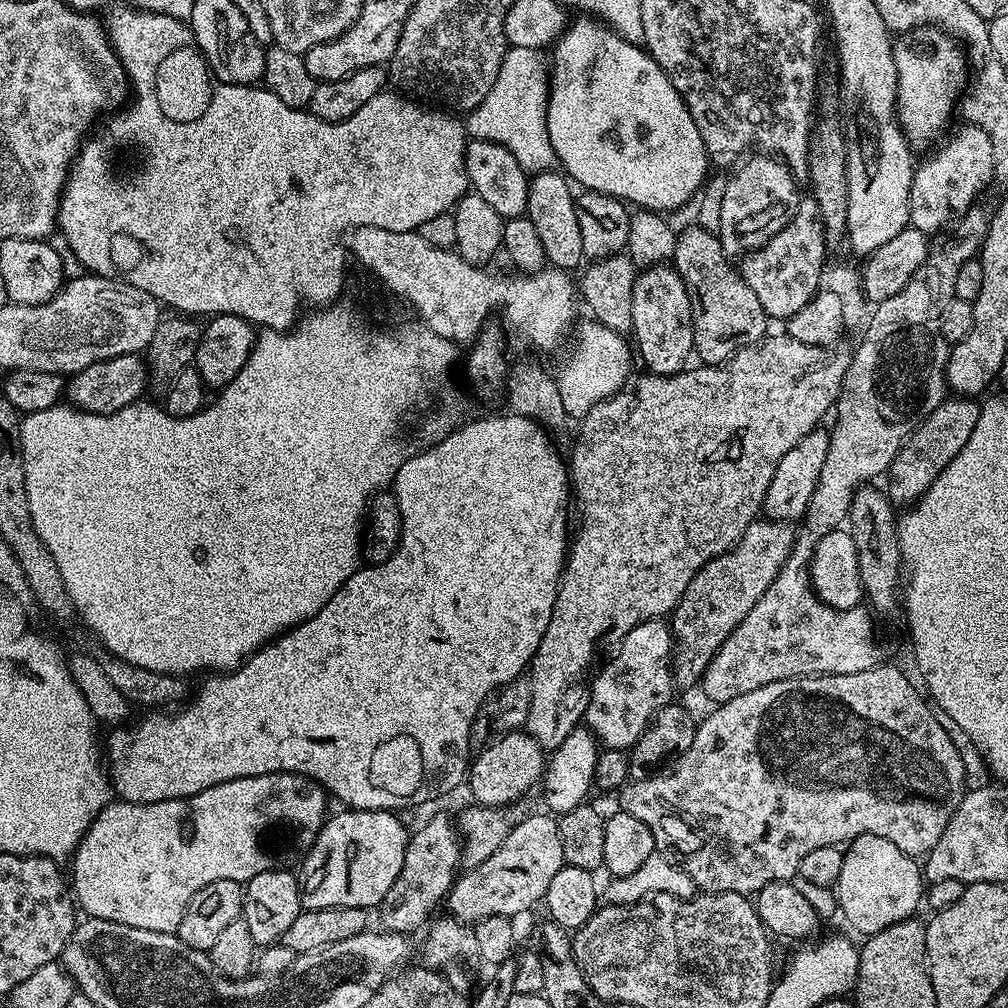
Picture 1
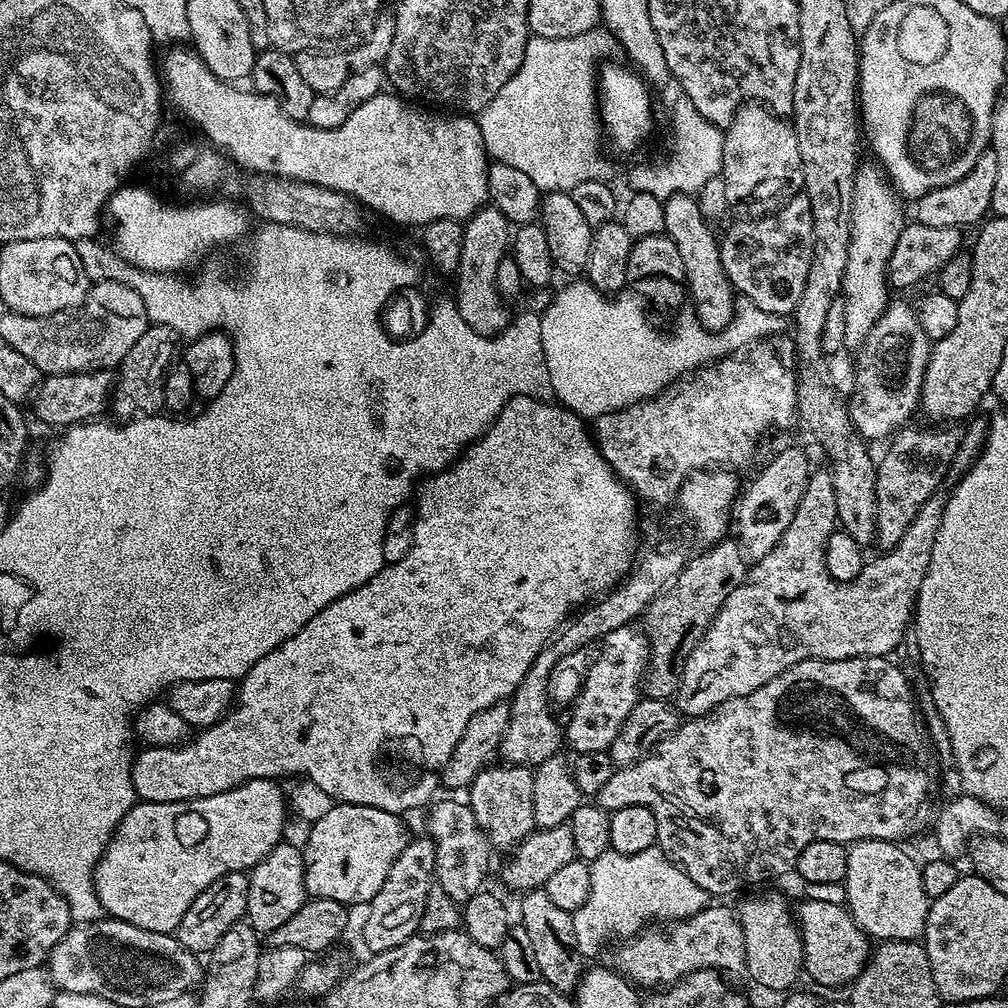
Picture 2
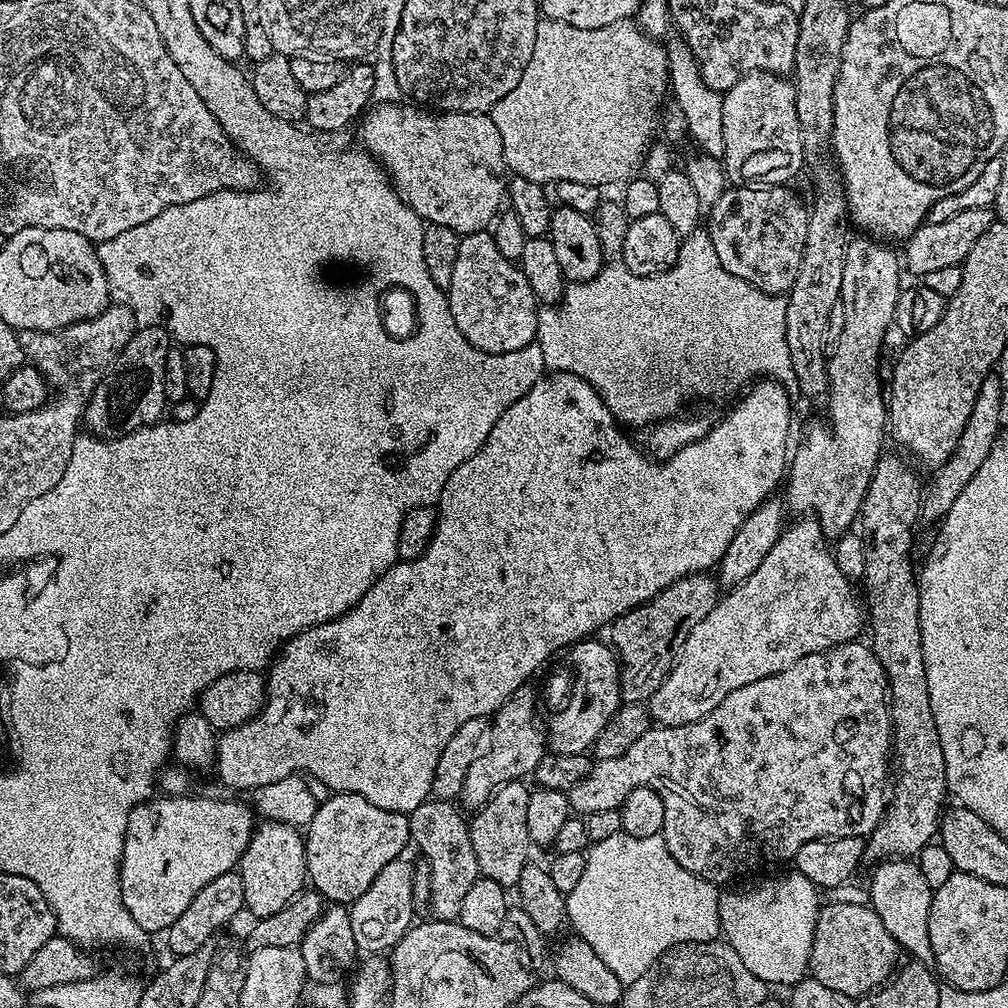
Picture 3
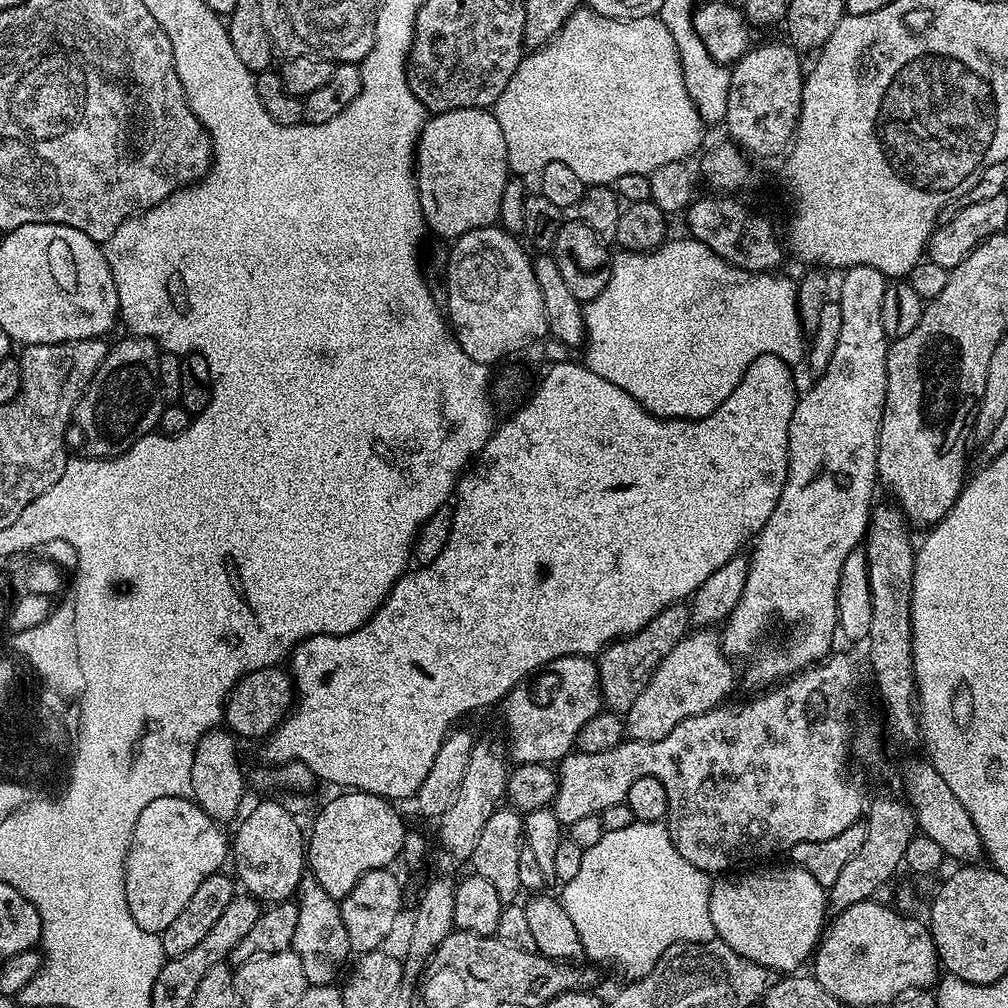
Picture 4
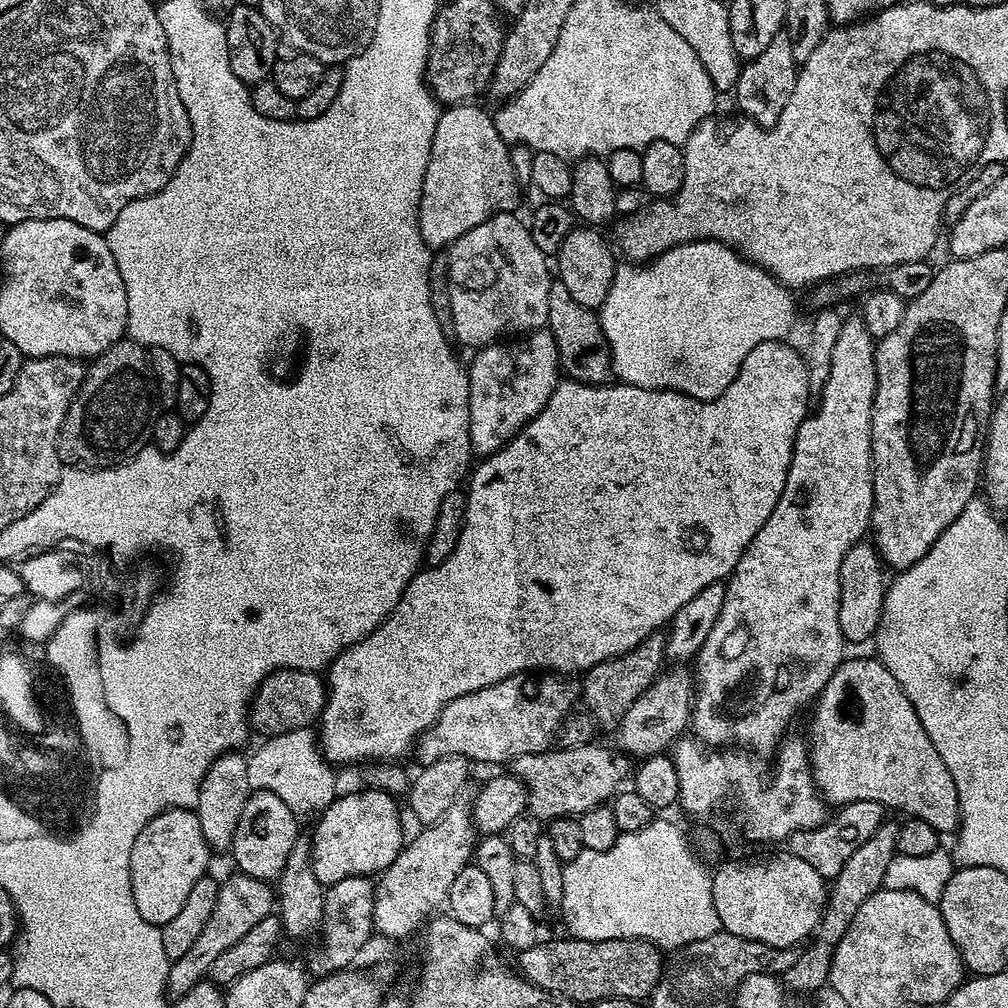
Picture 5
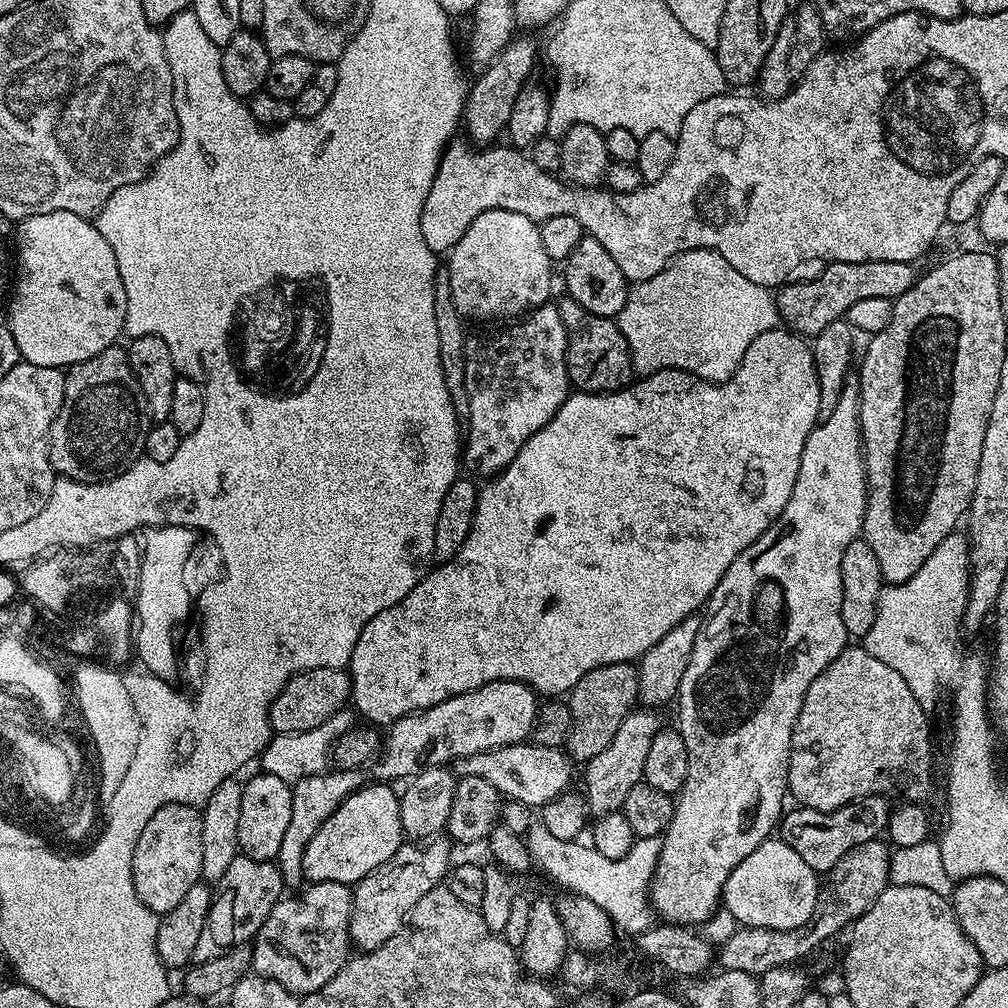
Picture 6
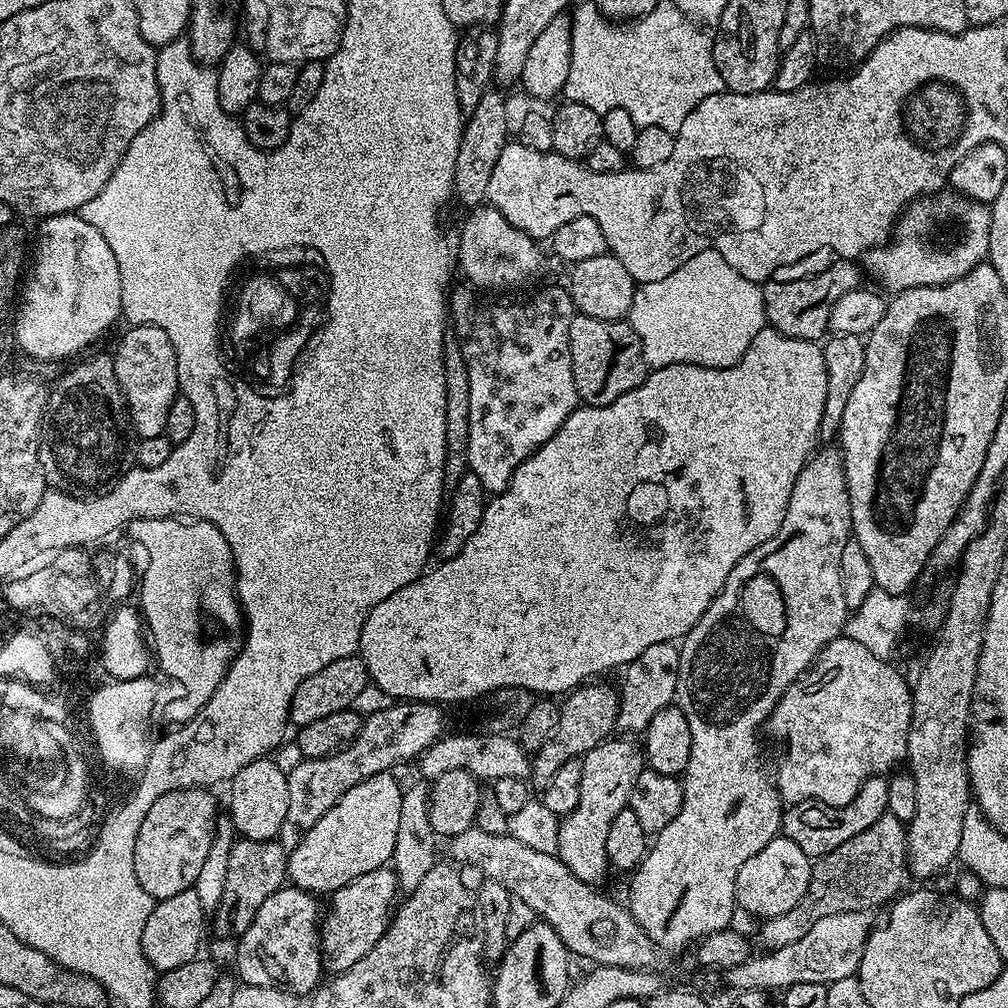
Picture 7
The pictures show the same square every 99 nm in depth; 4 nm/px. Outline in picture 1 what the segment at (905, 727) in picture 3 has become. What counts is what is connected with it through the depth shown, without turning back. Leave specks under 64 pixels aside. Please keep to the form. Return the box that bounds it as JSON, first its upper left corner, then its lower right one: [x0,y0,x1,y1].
[886,395,981,506]

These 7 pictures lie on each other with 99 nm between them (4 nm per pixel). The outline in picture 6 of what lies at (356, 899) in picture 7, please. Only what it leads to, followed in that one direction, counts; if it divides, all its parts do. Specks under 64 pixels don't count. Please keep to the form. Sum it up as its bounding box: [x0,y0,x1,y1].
[348,835,453,952]

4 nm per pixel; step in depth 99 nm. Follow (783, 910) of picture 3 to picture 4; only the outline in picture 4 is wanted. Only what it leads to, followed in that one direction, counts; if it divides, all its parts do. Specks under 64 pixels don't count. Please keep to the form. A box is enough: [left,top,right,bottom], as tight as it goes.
[710,862,826,974]

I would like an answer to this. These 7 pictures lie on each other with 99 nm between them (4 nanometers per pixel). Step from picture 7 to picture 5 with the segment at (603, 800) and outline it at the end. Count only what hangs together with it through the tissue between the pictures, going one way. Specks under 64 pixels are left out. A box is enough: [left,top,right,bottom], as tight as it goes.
[615,666,694,758]

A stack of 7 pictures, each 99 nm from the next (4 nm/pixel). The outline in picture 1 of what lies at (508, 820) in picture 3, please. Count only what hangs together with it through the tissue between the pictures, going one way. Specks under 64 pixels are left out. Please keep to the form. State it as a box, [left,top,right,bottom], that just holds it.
[466,730,546,808]

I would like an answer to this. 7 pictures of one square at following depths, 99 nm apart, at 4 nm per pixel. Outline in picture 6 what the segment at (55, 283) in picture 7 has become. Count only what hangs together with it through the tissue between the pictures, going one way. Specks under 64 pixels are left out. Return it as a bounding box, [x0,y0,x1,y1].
[6,210,126,370]

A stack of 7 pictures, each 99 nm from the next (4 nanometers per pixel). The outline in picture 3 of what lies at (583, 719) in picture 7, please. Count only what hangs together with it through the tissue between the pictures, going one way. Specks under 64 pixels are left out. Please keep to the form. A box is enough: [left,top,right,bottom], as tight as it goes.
[606,572,718,704]

